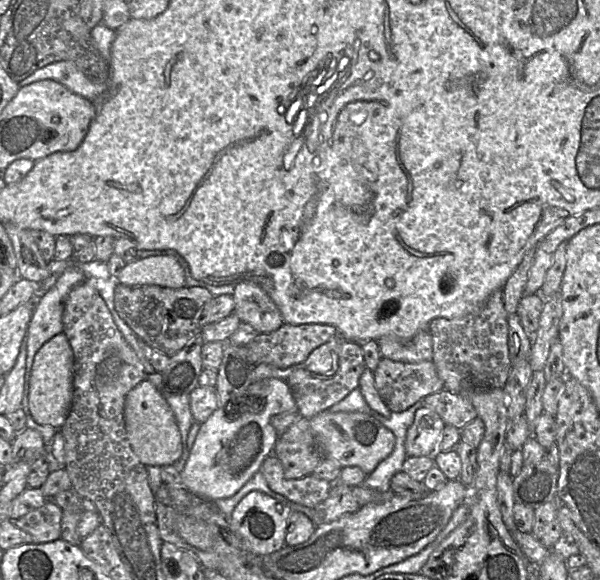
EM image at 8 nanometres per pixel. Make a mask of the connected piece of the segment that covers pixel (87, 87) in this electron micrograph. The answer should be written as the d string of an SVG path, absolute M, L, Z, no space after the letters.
M73 61L51 63L18 82L19 87L27 86L39 80L54 80L63 84L71 92L90 101L104 92L108 83L93 83Z

